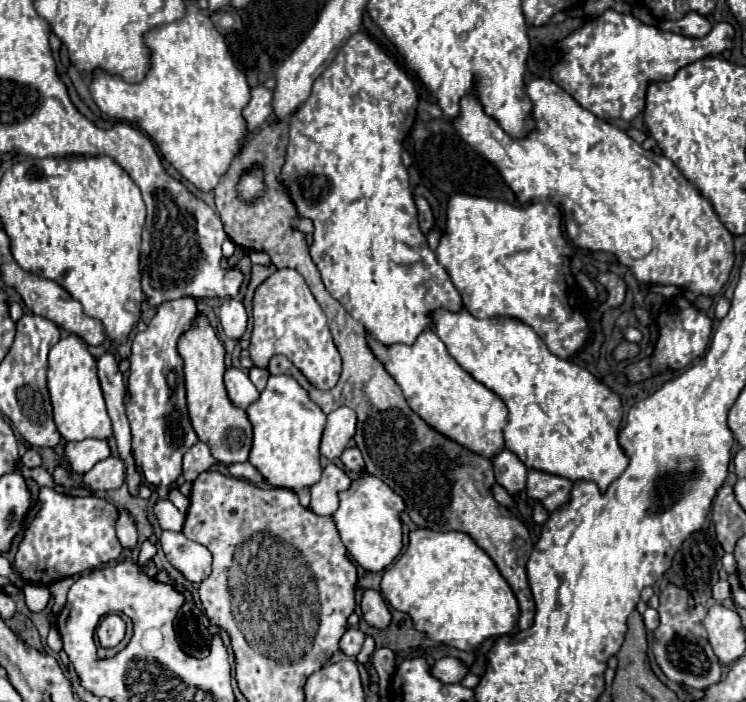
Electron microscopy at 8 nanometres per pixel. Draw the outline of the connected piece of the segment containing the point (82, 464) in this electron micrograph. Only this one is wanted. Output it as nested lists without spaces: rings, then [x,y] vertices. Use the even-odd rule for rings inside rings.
[[[86,438],[80,442],[68,442],[66,444],[66,456],[70,460],[70,468],[74,472],[88,472],[96,462],[110,456],[108,440],[98,438]]]

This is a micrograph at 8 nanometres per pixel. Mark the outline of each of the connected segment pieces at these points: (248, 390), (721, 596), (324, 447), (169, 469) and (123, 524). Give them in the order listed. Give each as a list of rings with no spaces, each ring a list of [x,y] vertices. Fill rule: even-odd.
[[[228,368],[224,372],[224,386],[228,390],[230,400],[238,408],[248,408],[248,404],[256,402],[260,396],[256,386],[250,382],[246,370],[242,370],[242,368]]]
[[[726,580],[714,584],[714,588],[712,588],[712,596],[714,596],[714,600],[724,602],[724,600],[730,596],[730,584],[728,584]]]
[[[340,406],[334,412],[328,414],[328,424],[324,428],[322,444],[320,444],[320,454],[334,460],[338,458],[350,438],[356,432],[356,412],[348,406]]]
[[[178,298],[164,302],[144,332],[138,332],[132,342],[128,402],[126,412],[132,424],[132,452],[144,480],[152,486],[172,486],[182,474],[182,456],[198,442],[190,424],[184,392],[184,370],[176,344],[192,320],[196,318],[196,298]]]
[[[122,510],[120,512],[120,518],[116,522],[116,532],[118,532],[118,540],[124,548],[128,550],[134,550],[136,544],[138,544],[138,534],[136,534],[136,526],[134,522],[130,520],[130,516]]]

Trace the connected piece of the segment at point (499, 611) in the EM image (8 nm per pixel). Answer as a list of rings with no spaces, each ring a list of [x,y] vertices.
[[[424,528],[410,532],[408,550],[384,570],[382,596],[390,602],[394,610],[408,614],[414,628],[424,632],[430,640],[442,642],[464,652],[476,650],[488,638],[510,634],[520,616],[518,600],[508,582],[502,578],[500,570],[496,568],[492,558],[464,532],[444,534]]]

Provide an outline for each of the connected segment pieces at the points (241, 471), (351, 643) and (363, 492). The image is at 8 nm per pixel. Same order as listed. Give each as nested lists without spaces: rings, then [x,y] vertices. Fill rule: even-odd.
[[[244,462],[244,464],[234,464],[234,466],[230,466],[228,468],[228,472],[232,474],[232,476],[236,476],[236,478],[246,478],[246,480],[250,480],[250,482],[254,482],[254,484],[258,484],[258,482],[264,482],[264,476],[250,464],[250,462]]]
[[[348,628],[340,640],[340,650],[346,656],[356,658],[356,654],[362,650],[362,644],[364,644],[364,632],[360,632],[356,628]]]
[[[362,472],[356,480],[352,480],[350,488],[344,490],[344,492],[338,492],[338,498],[340,498],[340,506],[338,510],[332,514],[332,520],[338,528],[338,534],[346,546],[346,550],[350,552],[350,556],[368,572],[378,572],[378,570],[384,570],[388,564],[392,564],[392,560],[400,554],[402,550],[402,520],[400,520],[400,514],[404,512],[406,504],[402,500],[400,494],[396,494],[388,484],[384,484],[380,478],[368,474],[368,472]]]

